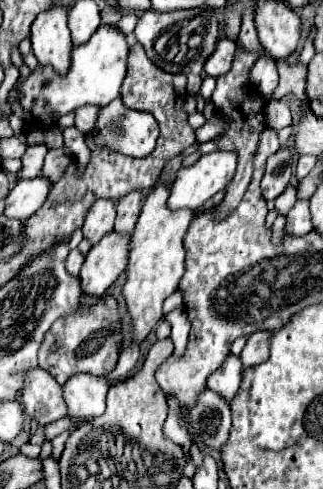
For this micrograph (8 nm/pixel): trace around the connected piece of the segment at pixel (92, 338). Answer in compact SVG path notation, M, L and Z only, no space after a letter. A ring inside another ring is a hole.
M103 297L93 307L79 307L75 315L67 315L57 319L49 333L45 333L39 349L39 367L51 373L57 383L65 383L69 377L77 373L87 375L105 375L115 369L121 349L121 323L117 313L117 301L113 297ZM57 343L61 349L57 353L51 353L51 345Z

